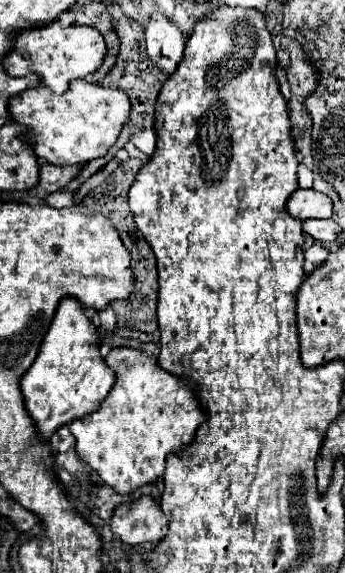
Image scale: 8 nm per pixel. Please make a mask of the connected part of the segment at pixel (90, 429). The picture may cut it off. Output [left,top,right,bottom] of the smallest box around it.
[68,347,206,493]

